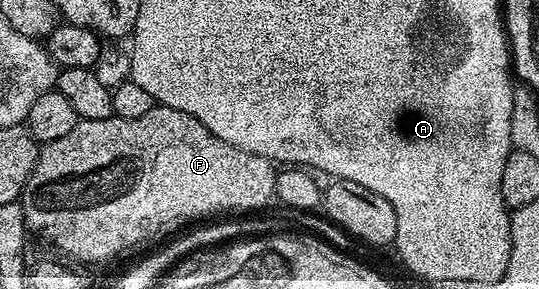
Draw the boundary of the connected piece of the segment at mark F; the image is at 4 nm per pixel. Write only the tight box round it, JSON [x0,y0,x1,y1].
[19,104,278,262]

